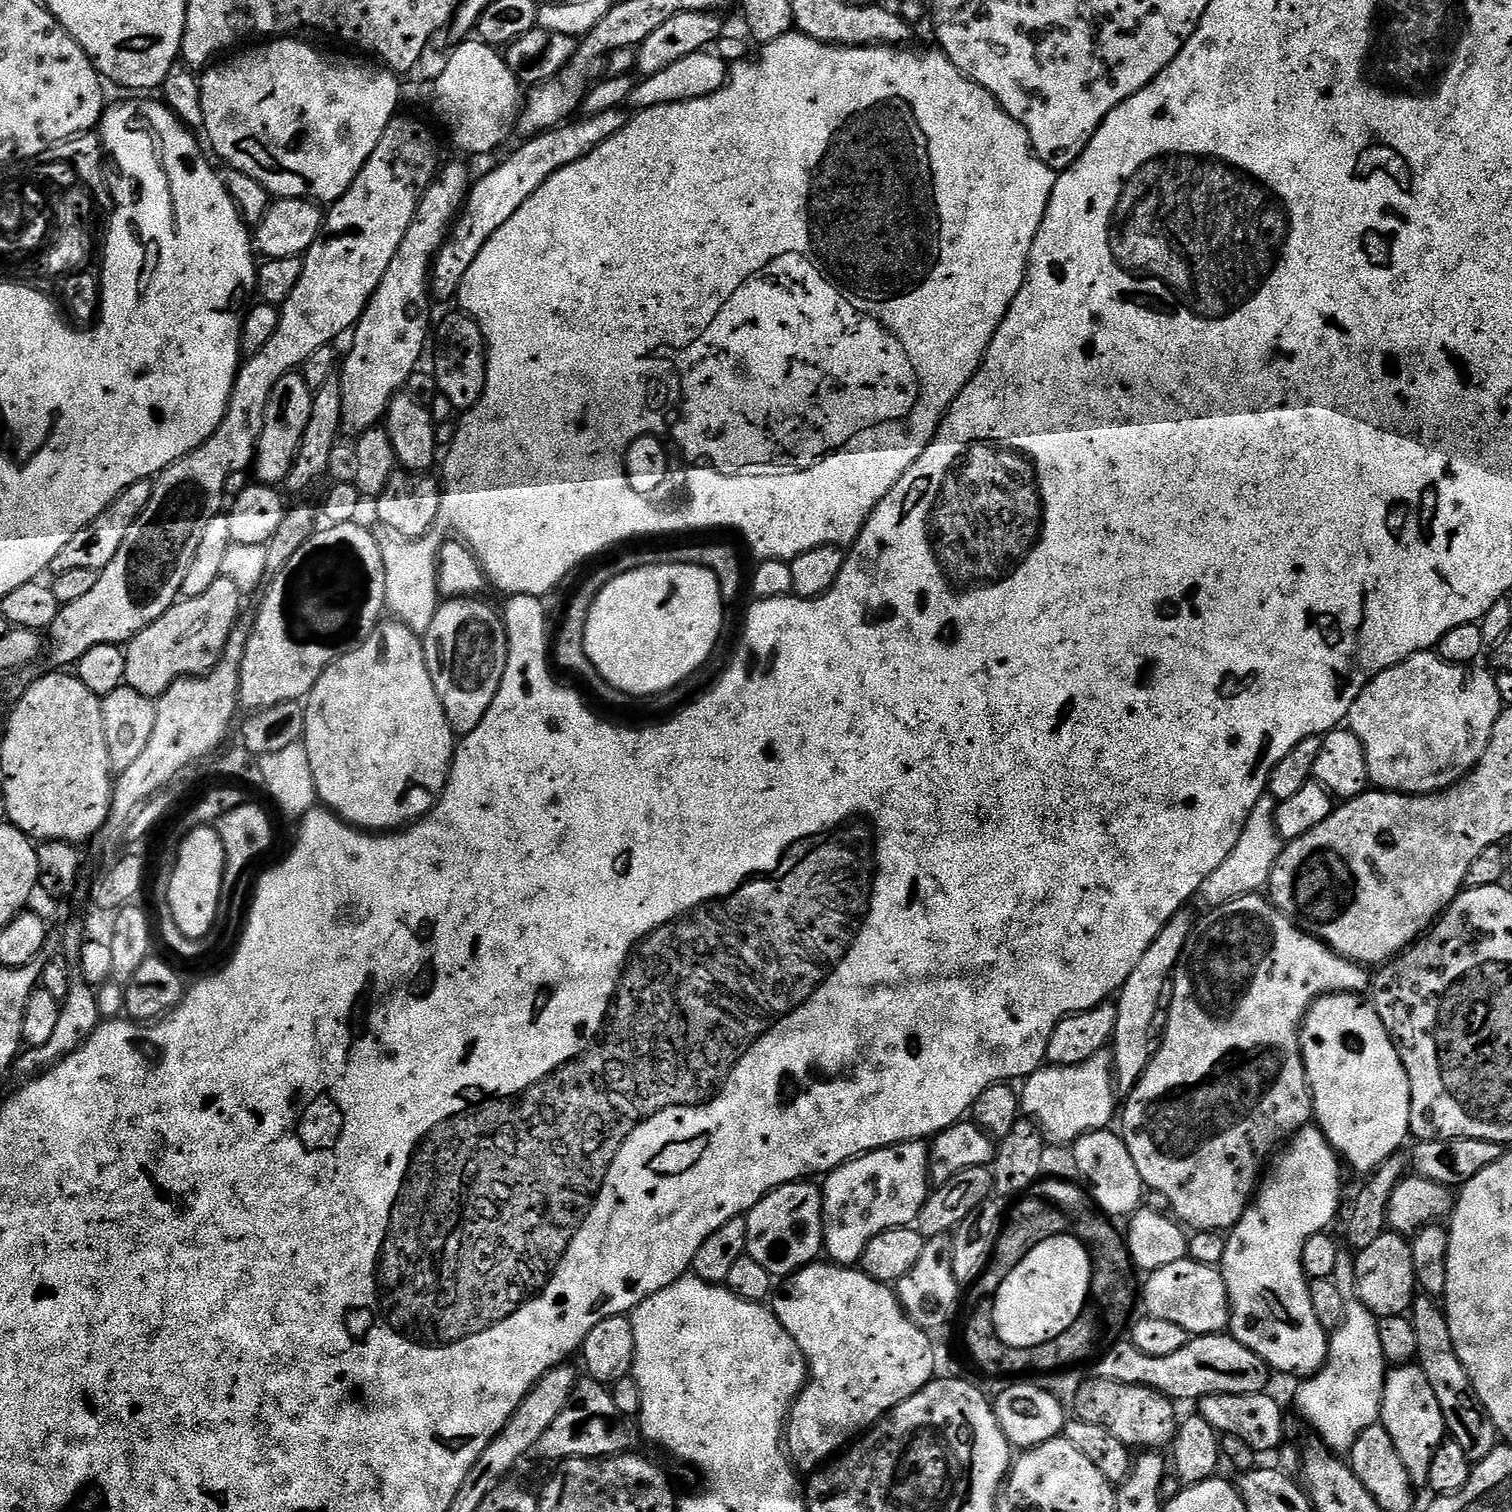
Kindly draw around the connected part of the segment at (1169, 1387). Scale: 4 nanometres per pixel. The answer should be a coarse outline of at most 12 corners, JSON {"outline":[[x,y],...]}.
{"outline":[[1230,1334],[1192,1336],[1167,1358],[1130,1342],[1095,1379],[1141,1384],[1173,1402],[1254,1394],[1270,1369]]}

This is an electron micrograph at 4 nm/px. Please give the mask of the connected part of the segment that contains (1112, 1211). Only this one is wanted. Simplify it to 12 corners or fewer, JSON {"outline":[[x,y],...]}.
{"outline":[[1119,1131],[1082,1134],[1070,1152],[1109,1218],[1128,1218],[1146,1189]]}

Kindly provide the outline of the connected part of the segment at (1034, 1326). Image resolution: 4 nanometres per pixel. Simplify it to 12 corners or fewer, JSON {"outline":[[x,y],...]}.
{"outline":[[1046,1238],[991,1301],[1006,1346],[1051,1345],[1085,1315],[1094,1261]]}

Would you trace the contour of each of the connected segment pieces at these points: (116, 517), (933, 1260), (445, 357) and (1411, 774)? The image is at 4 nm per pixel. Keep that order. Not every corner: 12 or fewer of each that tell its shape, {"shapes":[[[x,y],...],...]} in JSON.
{"shapes":[[[152,480],[126,486],[52,563],[66,570],[110,566],[146,510]],[[952,1236],[927,1237],[894,1291],[919,1328],[960,1308]],[[463,310],[439,317],[435,391],[457,413],[486,390],[488,347]],[[1415,652],[1346,726],[1377,789],[1451,788],[1502,711],[1487,667]]]}

